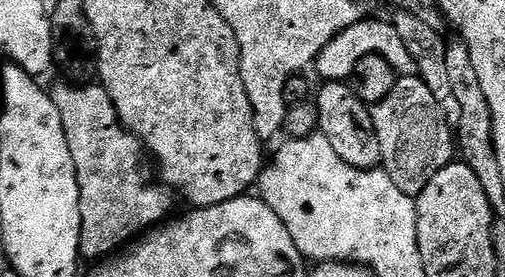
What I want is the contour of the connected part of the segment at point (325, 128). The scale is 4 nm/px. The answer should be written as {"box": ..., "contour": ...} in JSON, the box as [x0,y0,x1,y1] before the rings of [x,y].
{"box":[317,81,383,171],"contour":[[[327,81],[322,84],[323,88],[318,88],[317,110],[319,113],[318,134],[333,145],[333,150],[337,152],[337,157],[353,169],[362,171],[374,171],[383,162],[381,157],[381,141],[377,141],[377,129],[373,125],[371,116],[372,108],[359,100],[353,93],[353,89],[343,81]]]}

